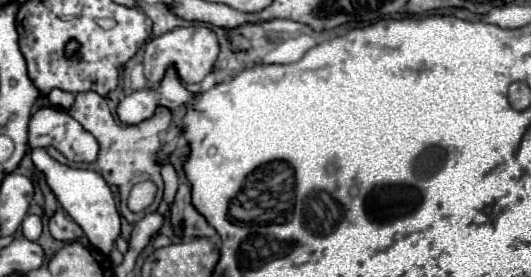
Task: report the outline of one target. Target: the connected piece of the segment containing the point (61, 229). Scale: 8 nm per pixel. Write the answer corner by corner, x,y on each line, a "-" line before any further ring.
58,209
50,219
50,233
54,239
60,241
76,241
82,235
82,229
64,211

